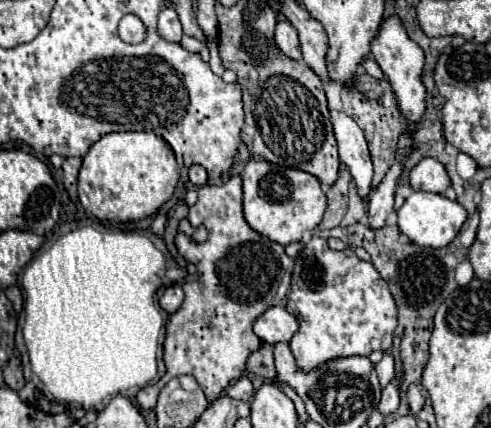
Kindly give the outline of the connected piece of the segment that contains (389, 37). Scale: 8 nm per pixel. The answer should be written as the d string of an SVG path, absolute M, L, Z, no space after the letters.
M389 16L381 22L377 36L371 40L371 54L373 54L375 62L381 66L381 70L387 74L387 78L391 80L393 92L399 102L399 110L407 118L407 122L421 120L421 116L425 112L425 86L421 82L423 50L407 36L399 16Z

